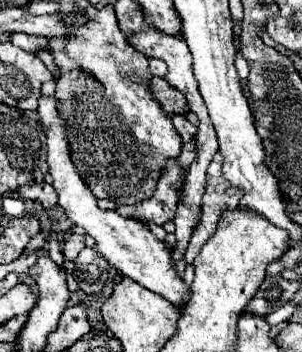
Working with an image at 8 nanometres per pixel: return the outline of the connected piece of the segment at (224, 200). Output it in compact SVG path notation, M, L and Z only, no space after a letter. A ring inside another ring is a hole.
M218 151L208 167L206 193L202 197L202 221L194 231L190 243L204 243L214 233L220 213L224 213L224 209L234 209L240 197L242 197L242 189L228 183L222 175L222 153Z

